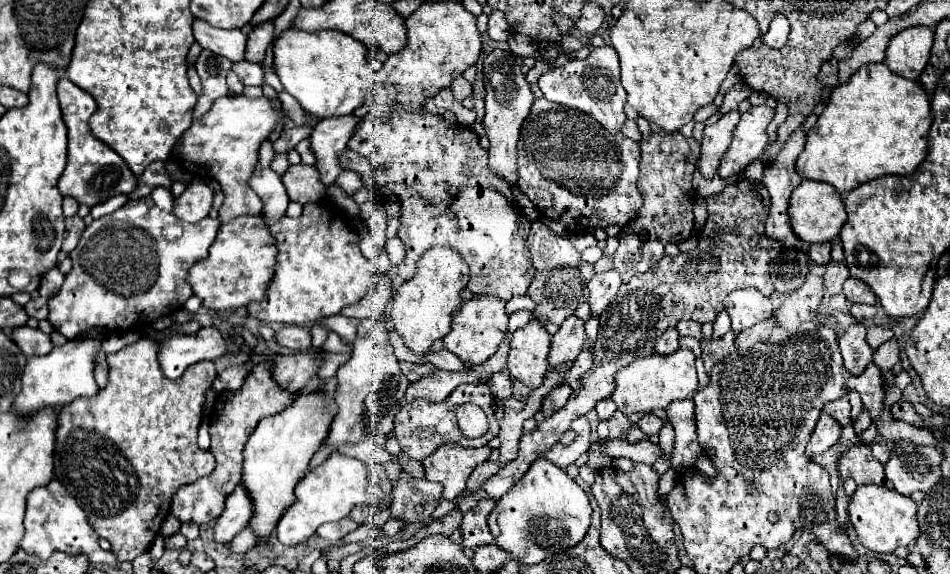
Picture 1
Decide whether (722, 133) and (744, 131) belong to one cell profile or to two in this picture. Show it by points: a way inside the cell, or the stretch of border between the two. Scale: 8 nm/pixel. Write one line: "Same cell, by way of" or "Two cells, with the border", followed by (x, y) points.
Two cells, with the border (717, 174), (721, 158), (732, 142), (733, 130), (738, 124), (741, 114)

